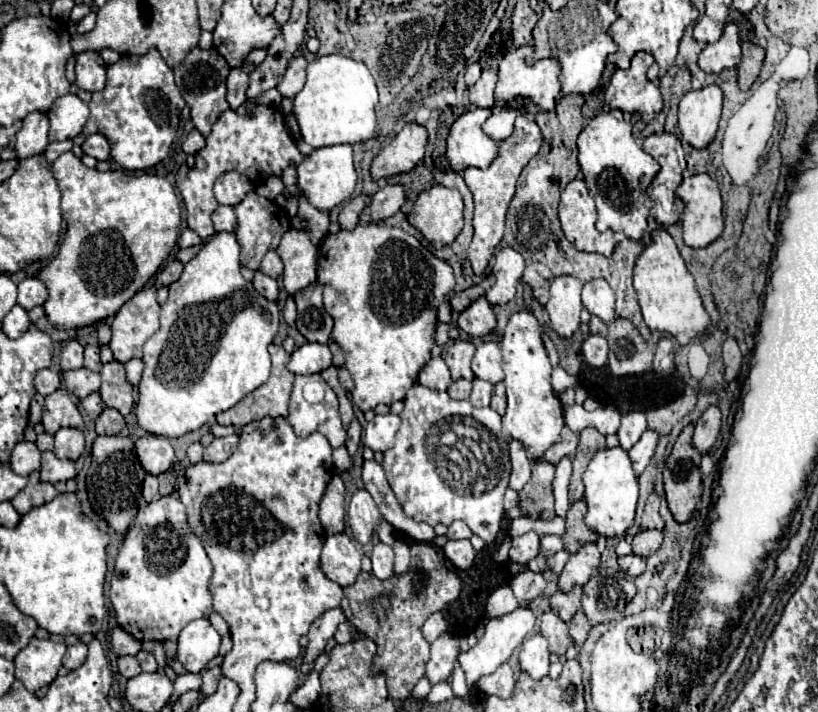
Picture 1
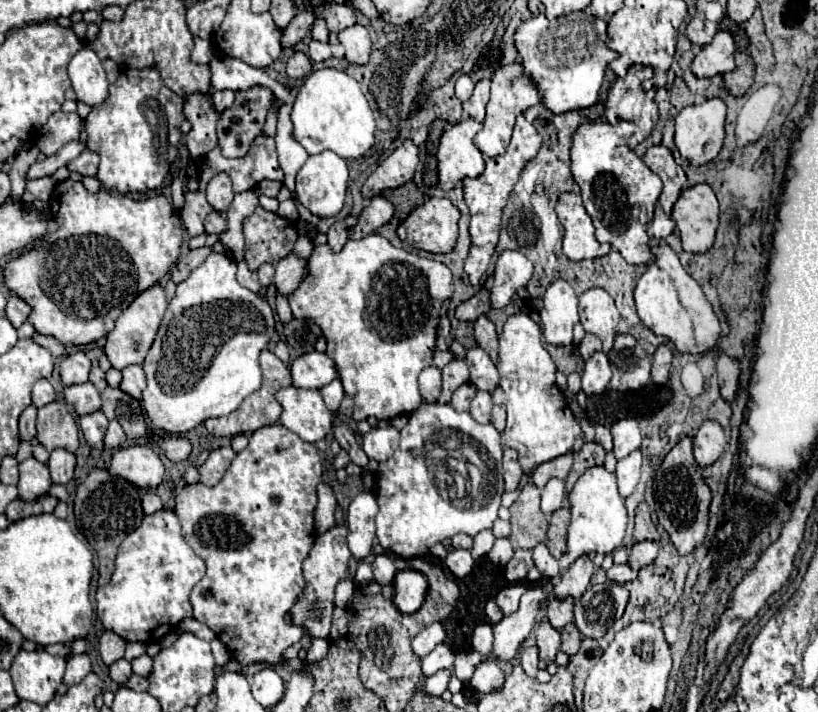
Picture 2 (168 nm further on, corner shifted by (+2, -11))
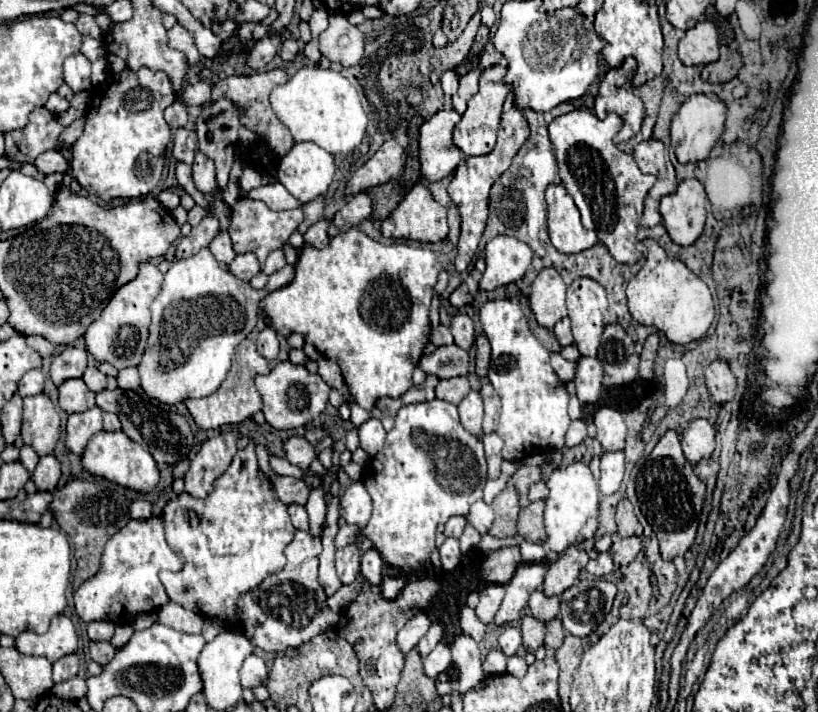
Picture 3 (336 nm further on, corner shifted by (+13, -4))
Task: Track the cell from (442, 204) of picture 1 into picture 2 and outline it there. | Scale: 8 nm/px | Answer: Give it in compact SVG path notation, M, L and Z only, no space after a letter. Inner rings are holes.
M432 197L416 207L398 227L398 237L422 251L448 253L458 239L460 211L450 199Z

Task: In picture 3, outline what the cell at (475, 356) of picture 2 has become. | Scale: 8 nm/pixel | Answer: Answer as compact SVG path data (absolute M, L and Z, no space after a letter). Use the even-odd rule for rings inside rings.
M455 314L451 318L451 334L455 338L455 344L463 350L469 350L473 346L473 320L467 314Z

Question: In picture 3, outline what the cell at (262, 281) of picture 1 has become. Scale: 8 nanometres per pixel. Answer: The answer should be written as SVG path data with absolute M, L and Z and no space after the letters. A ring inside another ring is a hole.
M219 232L219 234L211 240L209 250L211 250L213 256L215 256L219 262L223 262L223 264L229 264L229 262L235 258L235 250L233 250L233 246L231 246L231 238L229 238L227 232Z

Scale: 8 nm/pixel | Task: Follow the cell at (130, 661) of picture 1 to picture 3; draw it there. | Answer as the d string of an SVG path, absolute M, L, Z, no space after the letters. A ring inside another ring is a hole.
M101 640L101 642L89 642L89 656L97 662L97 664L107 664L111 658L113 658L113 654L115 654L115 648L111 646L111 642L105 642L105 640Z

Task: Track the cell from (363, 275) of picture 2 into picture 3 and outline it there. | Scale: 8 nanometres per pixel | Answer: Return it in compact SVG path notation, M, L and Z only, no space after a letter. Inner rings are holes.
M351 228L337 234L323 250L305 244L295 264L293 282L267 294L259 302L259 316L267 316L269 328L283 338L293 332L303 334L305 342L313 344L325 358L337 362L351 396L361 408L371 410L379 398L399 398L413 386L413 368L423 356L423 348L431 334L429 306L441 268L437 254L431 250L407 244L385 246L357 228Z

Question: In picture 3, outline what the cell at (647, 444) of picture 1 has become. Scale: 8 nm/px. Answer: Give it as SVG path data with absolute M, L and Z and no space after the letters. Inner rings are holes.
M605 452L601 456L601 478L599 478L599 492L609 496L619 490L625 472L625 454L623 452Z

